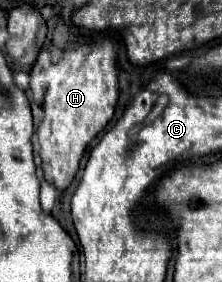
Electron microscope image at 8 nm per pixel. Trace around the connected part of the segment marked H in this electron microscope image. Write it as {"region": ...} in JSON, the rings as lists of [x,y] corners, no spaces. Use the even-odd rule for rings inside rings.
{"region":[[[103,40],[97,44],[71,46],[67,52],[63,52],[57,64],[51,64],[49,52],[41,50],[35,62],[37,68],[45,66],[43,70],[45,82],[39,80],[39,76],[35,78],[31,76],[33,100],[39,106],[43,102],[43,86],[45,86],[45,102],[43,102],[45,118],[37,130],[41,170],[45,180],[61,192],[73,182],[79,170],[79,162],[91,140],[109,124],[109,120],[115,114],[115,104],[119,98],[115,56],[117,56],[117,44],[113,40]]]}

